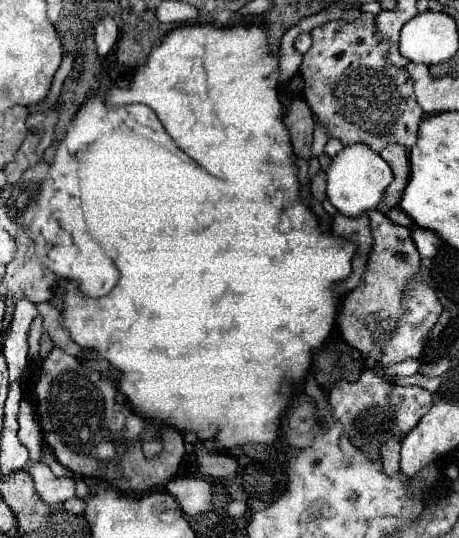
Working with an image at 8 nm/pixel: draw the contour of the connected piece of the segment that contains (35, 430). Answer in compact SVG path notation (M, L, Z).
M29 399L21 401L19 409L19 441L29 449L29 459L41 459L41 445L43 445L43 435L41 427L37 423L35 407Z

